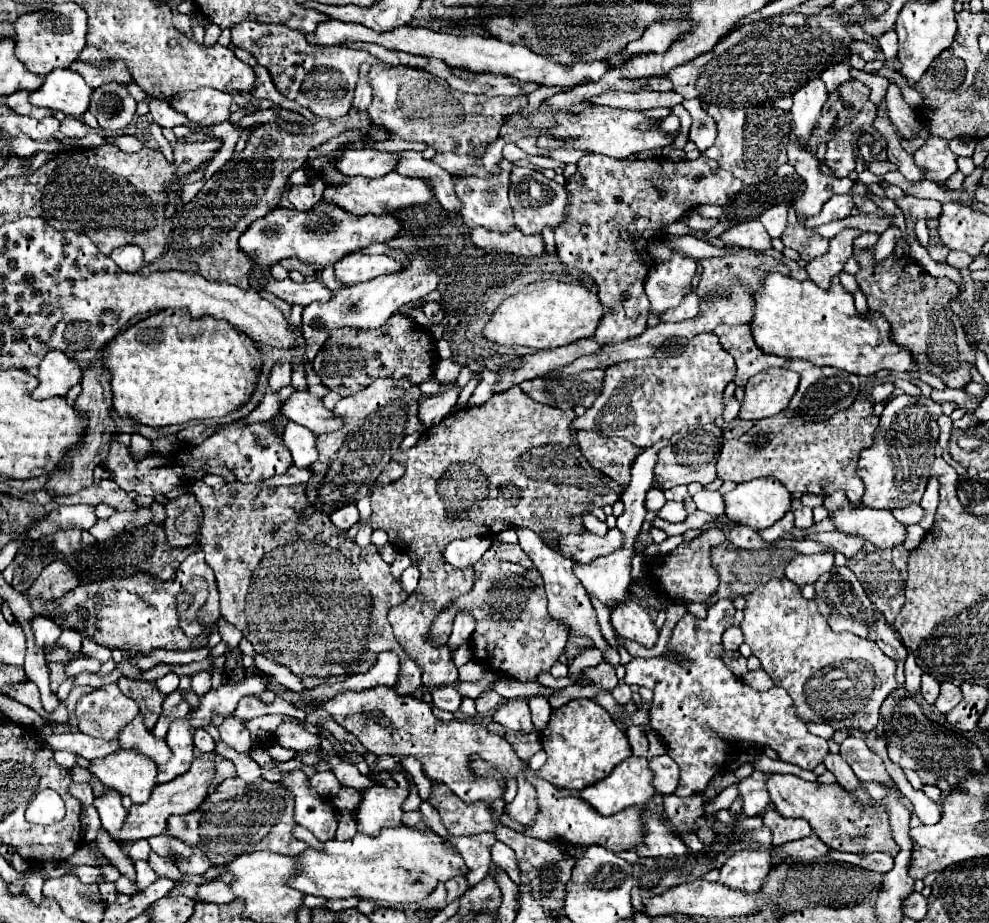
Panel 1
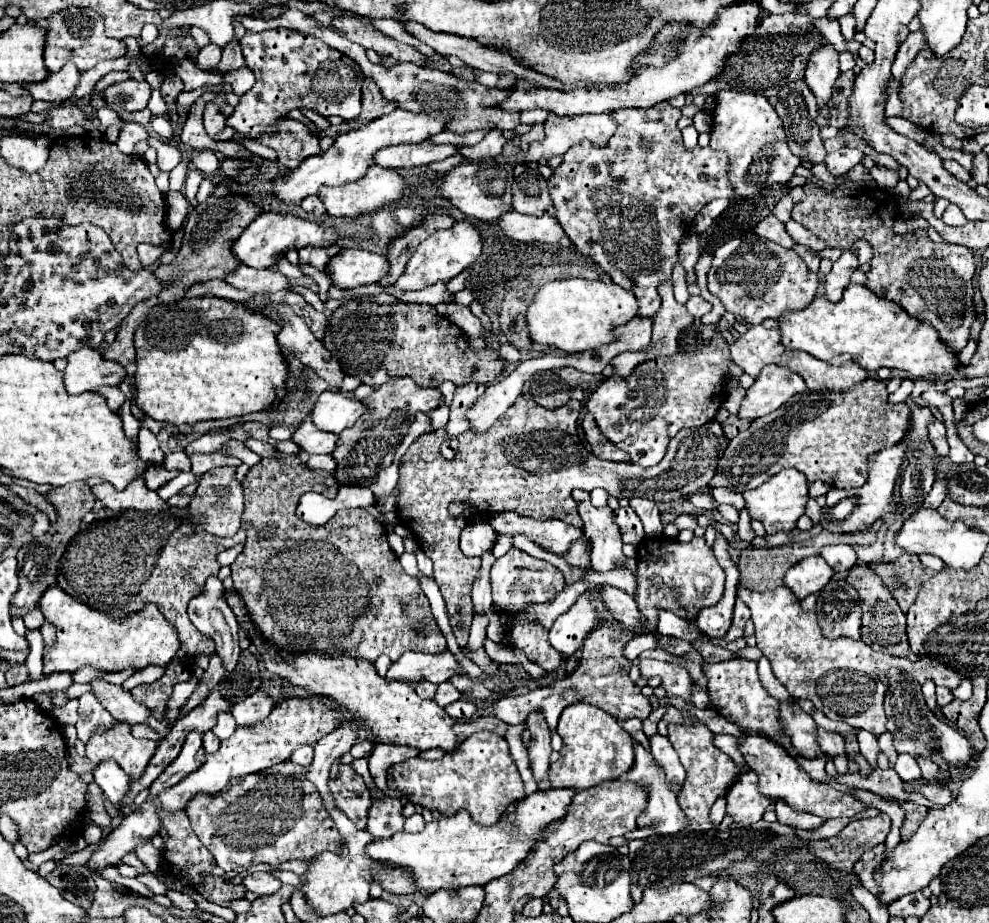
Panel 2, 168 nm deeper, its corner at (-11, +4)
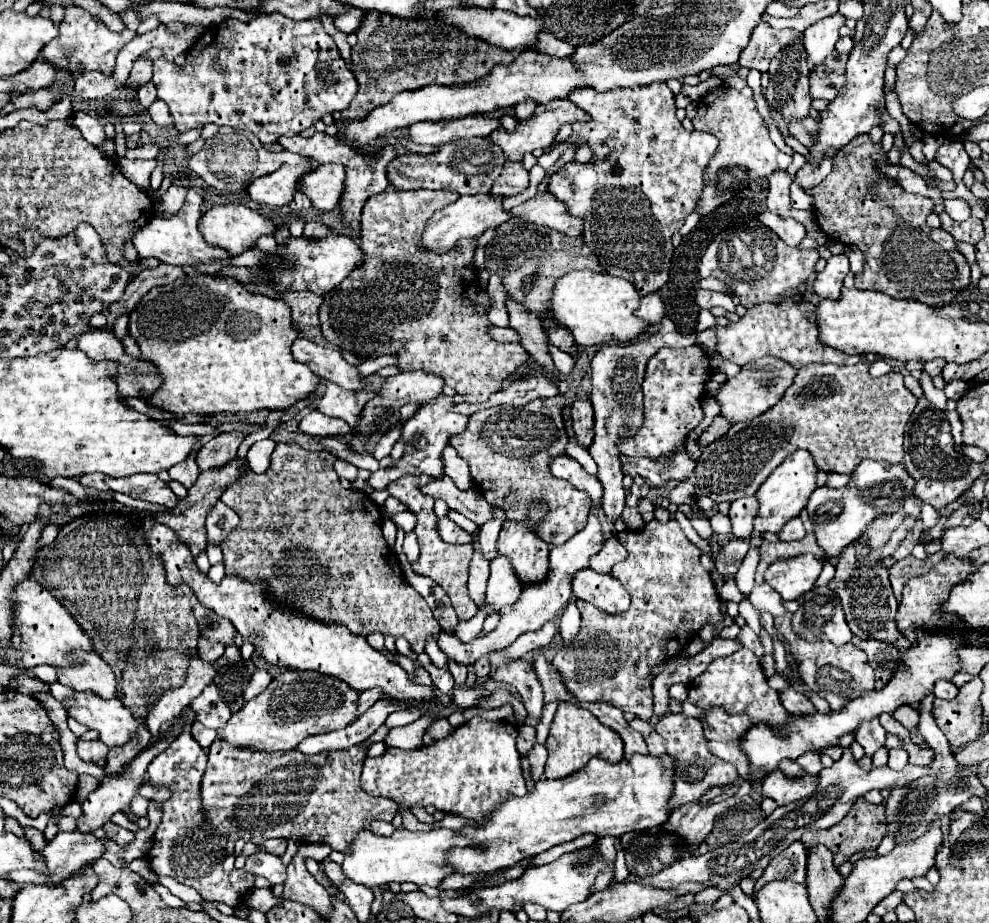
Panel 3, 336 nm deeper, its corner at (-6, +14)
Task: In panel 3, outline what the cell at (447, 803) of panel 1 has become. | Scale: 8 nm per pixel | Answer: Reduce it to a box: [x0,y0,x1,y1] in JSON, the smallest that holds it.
[362,716,526,822]

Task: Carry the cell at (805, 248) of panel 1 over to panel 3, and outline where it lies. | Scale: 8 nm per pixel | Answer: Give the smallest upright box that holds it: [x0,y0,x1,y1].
[810,134,970,306]

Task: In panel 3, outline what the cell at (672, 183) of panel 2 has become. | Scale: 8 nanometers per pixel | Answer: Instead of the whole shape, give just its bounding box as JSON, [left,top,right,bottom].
[548,82,718,296]

